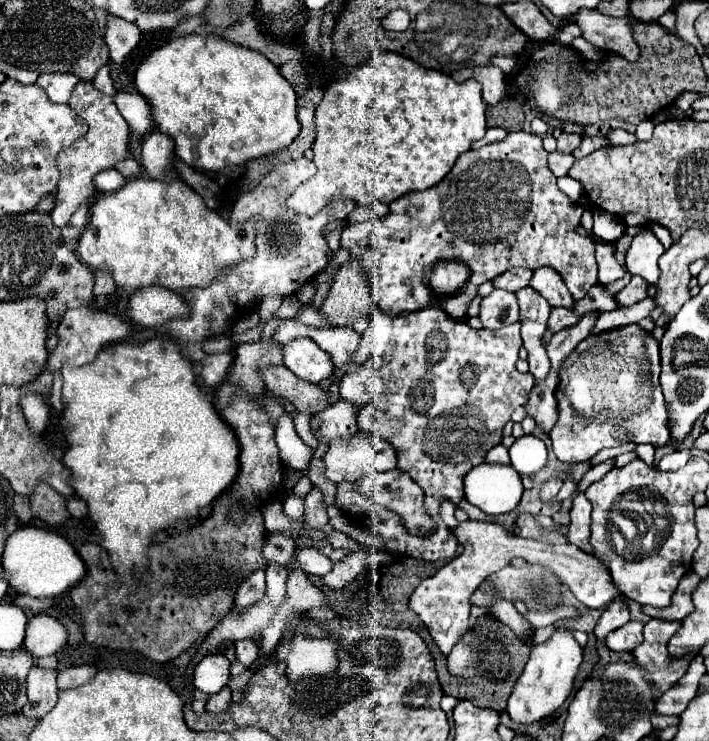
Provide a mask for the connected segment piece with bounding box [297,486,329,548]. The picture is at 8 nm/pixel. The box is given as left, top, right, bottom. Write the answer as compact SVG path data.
M313 486L313 490L305 498L305 538L297 540L297 548L309 546L307 540L311 540L309 532L311 530L321 530L325 528L329 516L327 516L327 506L325 506L325 496L319 486Z

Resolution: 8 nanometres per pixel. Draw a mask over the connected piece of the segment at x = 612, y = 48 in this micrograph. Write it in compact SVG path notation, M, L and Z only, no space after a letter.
M581 8L575 14L571 14L569 20L581 28L583 38L595 48L601 48L605 52L619 52L631 62L637 60L639 46L631 36L631 26L627 24L627 18L613 18Z

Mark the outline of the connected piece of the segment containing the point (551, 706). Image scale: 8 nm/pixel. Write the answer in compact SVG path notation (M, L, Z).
M555 628L553 636L547 642L533 646L531 658L515 684L513 694L509 696L509 702L507 702L509 716L521 724L529 724L529 722L551 716L567 700L567 696L573 690L573 680L577 676L581 656L583 656L583 650L573 638L571 628Z

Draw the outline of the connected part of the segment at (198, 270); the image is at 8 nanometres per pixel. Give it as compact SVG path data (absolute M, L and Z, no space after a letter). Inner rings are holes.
M151 176L129 178L119 190L97 194L97 198L95 198L93 204L91 204L89 214L91 214L91 216L89 216L89 224L85 226L85 230L83 230L83 234L81 234L81 238L79 238L77 254L81 256L81 262L87 264L89 268L105 268L105 270L109 270L109 272L113 274L117 286L125 288L127 292L135 292L135 290L145 288L145 286L163 286L163 288L173 290L173 292L181 292L181 290L185 290L185 288L195 288L195 286L197 286L197 288L203 288L203 286L207 286L207 284L211 284L211 282L215 280L215 276L219 274L219 270L223 270L223 266L235 264L235 262L239 262L239 260L247 260L247 258L251 258L251 256L255 254L255 236L257 236L257 232L255 232L255 230L257 230L255 220L259 220L259 218L251 218L251 220L247 220L247 222L241 224L241 226L239 226L239 224L231 224L229 220L221 218L215 210L209 210L207 204L205 204L205 200L203 200L193 188L189 188L181 178L173 178L173 180L155 180L155 178L151 178Z

